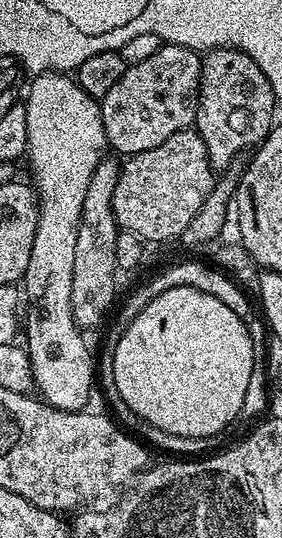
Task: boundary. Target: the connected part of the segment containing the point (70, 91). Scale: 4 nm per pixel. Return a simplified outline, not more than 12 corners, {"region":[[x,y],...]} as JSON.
{"region":[[71,74],[27,84],[40,212],[22,280],[39,398],[83,411],[94,355],[70,309],[82,201],[109,150]]}

